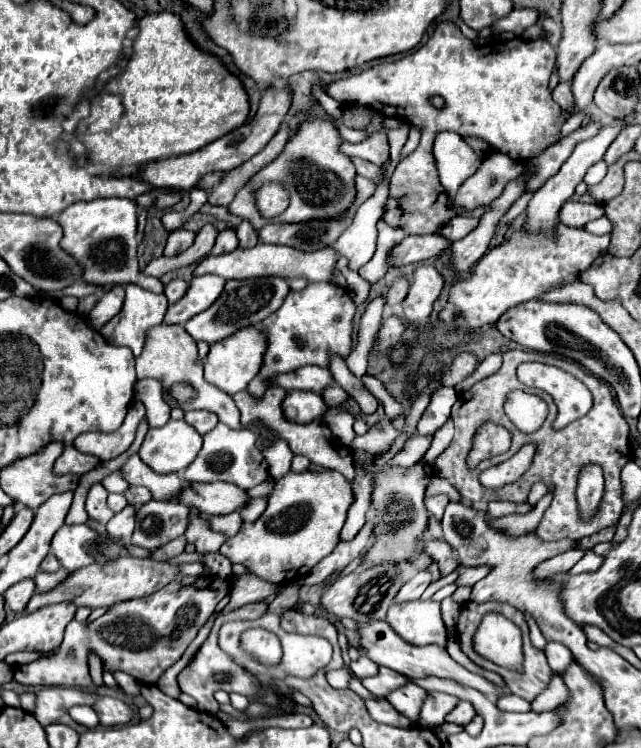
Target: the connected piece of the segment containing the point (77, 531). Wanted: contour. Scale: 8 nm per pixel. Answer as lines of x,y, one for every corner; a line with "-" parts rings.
64,524
52,538
52,552
68,572
80,570
92,562
106,564
126,554
120,542
108,542
86,524

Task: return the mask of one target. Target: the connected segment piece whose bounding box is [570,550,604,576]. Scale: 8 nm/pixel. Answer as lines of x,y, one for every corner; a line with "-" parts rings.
588,550
584,558
570,570
570,574
574,576
574,574
584,574
584,572
594,572
596,568
602,566
602,562
604,562
604,556
596,556
592,550

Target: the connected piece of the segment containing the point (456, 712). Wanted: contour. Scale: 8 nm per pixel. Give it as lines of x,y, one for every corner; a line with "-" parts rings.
462,700
462,702
458,702
458,706
446,716
446,722
456,722
456,724
460,724
460,726
466,726
474,716
476,716
474,706
472,706
470,702

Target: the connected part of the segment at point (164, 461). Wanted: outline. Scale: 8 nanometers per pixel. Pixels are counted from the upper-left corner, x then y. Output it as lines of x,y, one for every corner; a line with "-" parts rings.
168,420
160,428
148,428
138,456
154,472
182,472
200,452
202,436
184,420

